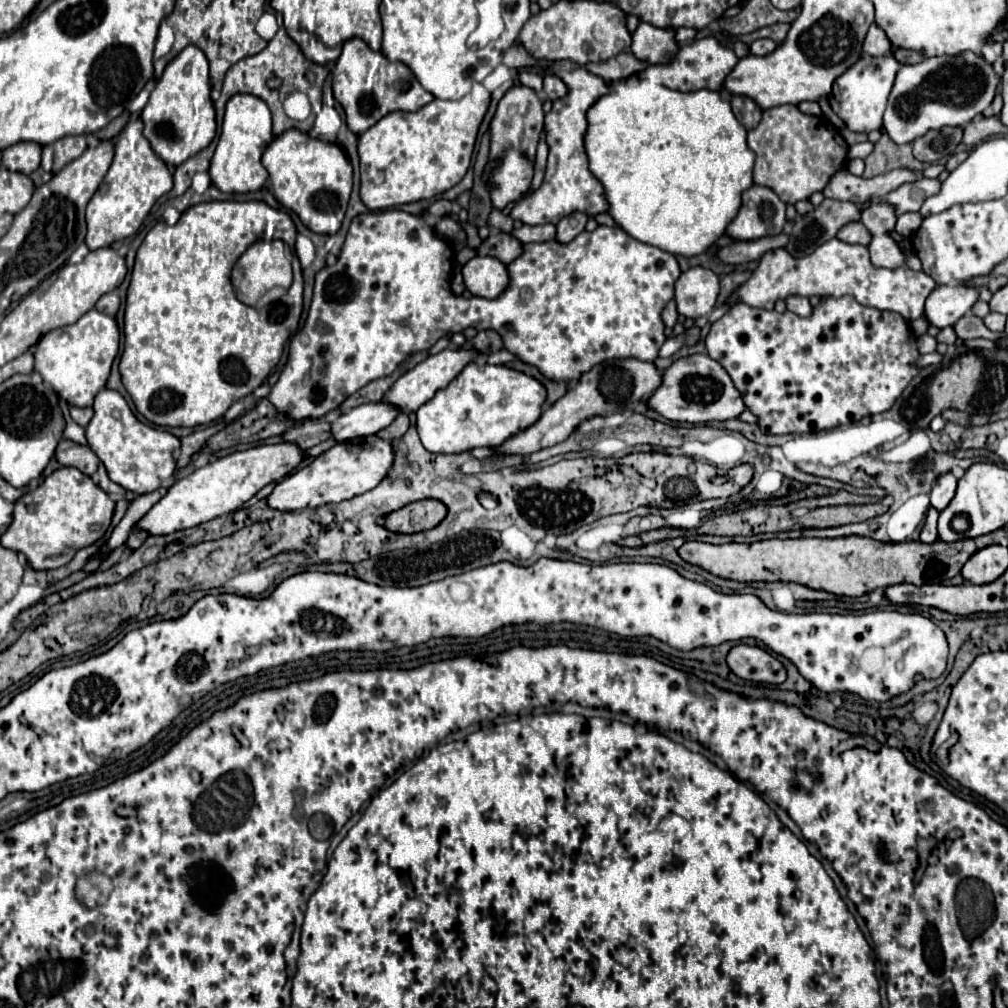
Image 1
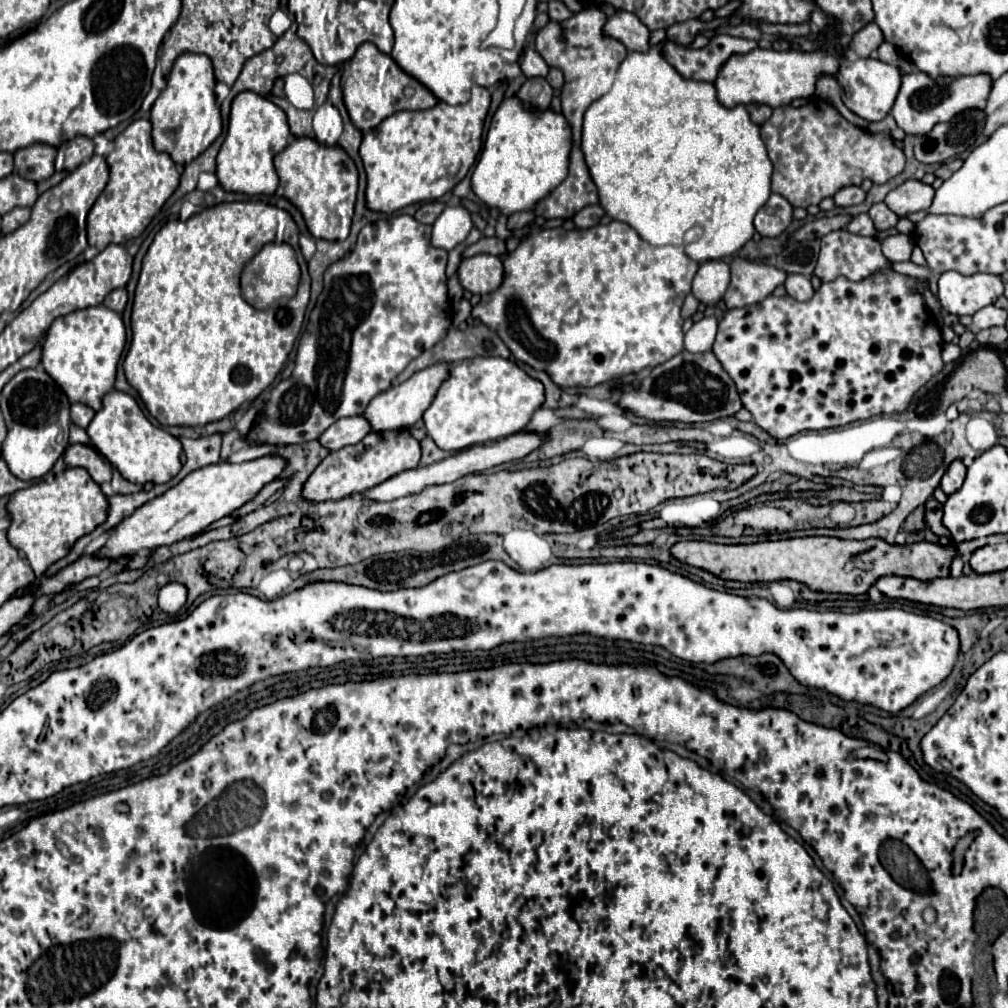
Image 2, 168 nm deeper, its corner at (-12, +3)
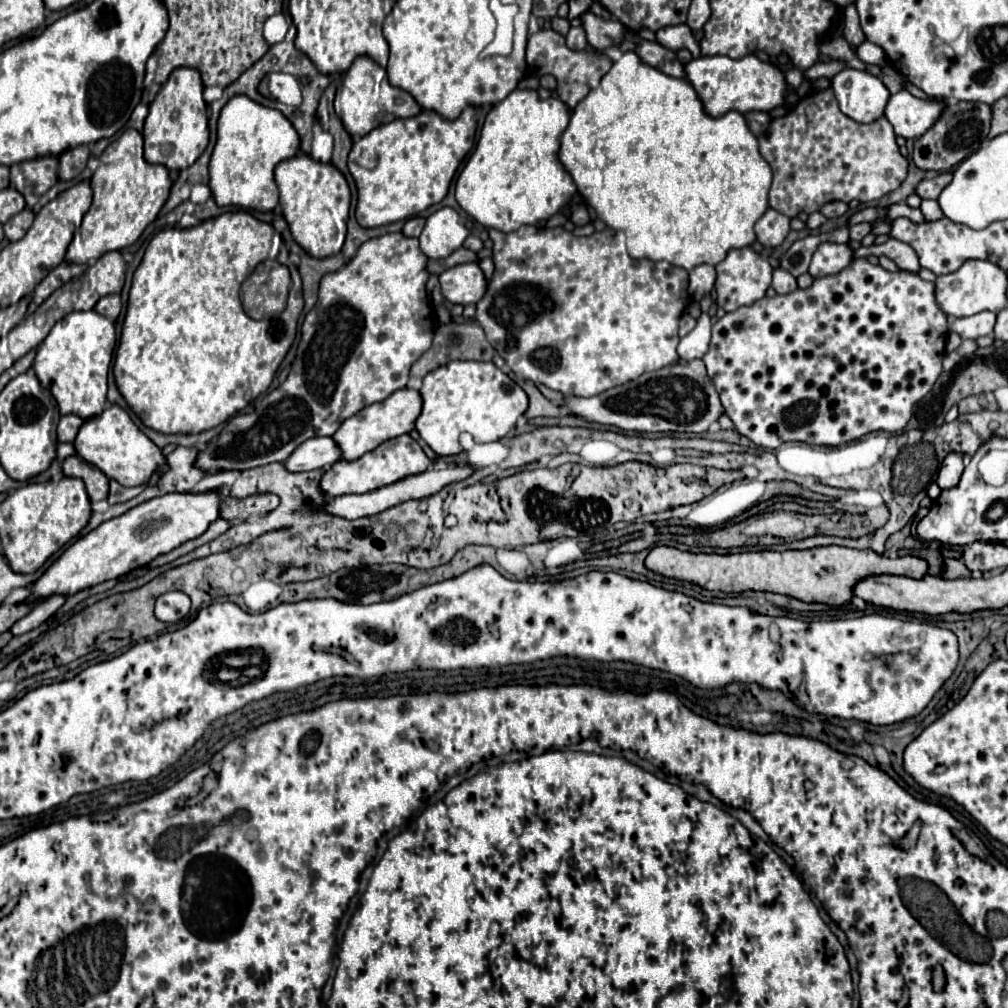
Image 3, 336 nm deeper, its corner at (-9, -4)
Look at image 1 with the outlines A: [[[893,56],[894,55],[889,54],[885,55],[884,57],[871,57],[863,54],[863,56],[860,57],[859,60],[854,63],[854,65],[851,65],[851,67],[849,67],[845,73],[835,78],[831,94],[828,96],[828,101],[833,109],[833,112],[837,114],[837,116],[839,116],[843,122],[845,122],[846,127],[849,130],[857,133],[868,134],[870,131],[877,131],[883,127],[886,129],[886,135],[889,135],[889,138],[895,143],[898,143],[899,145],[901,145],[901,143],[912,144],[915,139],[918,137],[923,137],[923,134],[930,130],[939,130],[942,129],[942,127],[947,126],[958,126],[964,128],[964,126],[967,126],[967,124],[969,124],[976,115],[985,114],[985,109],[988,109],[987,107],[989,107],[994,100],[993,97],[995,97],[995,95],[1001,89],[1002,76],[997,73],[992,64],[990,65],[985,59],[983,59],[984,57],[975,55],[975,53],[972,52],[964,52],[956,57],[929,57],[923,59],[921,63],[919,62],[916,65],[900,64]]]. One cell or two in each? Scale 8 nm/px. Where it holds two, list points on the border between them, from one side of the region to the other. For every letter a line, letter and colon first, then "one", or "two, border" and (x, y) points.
A: two, border (900, 64), (896, 70), (892, 87), (886, 100), (882, 115), (882, 126)

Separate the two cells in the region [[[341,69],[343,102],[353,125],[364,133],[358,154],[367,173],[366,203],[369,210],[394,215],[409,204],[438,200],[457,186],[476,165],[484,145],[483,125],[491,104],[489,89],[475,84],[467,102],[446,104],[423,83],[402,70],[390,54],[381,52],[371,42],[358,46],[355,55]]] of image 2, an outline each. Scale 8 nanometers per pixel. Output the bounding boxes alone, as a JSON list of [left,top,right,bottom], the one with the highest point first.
[[341,42,440,133],[358,84,490,215]]

